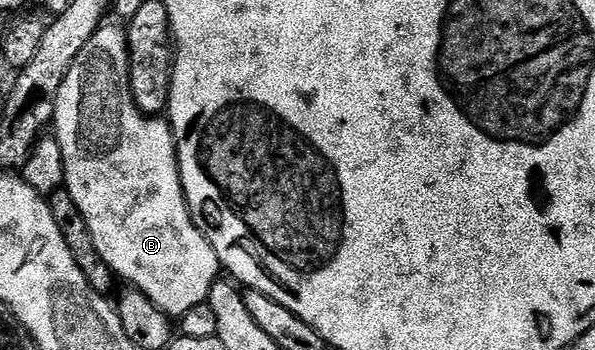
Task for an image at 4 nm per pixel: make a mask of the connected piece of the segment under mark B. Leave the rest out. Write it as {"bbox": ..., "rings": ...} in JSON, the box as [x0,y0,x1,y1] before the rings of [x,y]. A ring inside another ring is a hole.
{"bbox":[53,24,221,316],"rings":[[[110,24],[100,26],[98,32],[89,40],[89,44],[85,44],[85,48],[81,48],[77,60],[73,60],[73,68],[69,68],[69,76],[65,76],[65,84],[61,84],[61,92],[57,92],[53,137],[61,144],[61,156],[65,160],[67,195],[71,197],[73,204],[77,204],[77,208],[81,208],[81,216],[85,216],[85,224],[89,224],[93,244],[97,247],[97,252],[101,252],[101,260],[105,260],[105,264],[109,264],[109,268],[115,273],[116,279],[123,281],[124,278],[128,287],[139,290],[168,316],[181,316],[185,312],[189,312],[189,308],[197,308],[197,304],[206,302],[213,284],[220,281],[221,278],[219,257],[217,252],[213,252],[209,240],[191,219],[179,175],[179,156],[175,152],[175,133],[162,117],[142,114],[133,100],[127,36],[120,27],[118,30],[117,27],[110,26]]]}

